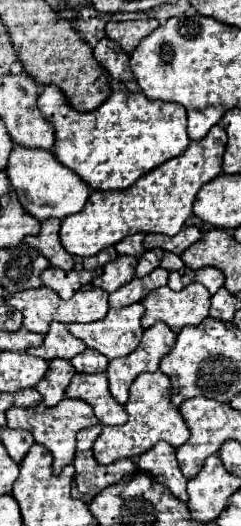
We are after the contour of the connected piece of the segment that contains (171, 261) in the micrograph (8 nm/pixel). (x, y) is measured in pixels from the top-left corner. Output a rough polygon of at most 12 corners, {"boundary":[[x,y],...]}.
{"boundary":[[164,253],[160,267],[180,271],[184,263],[174,253]]}

